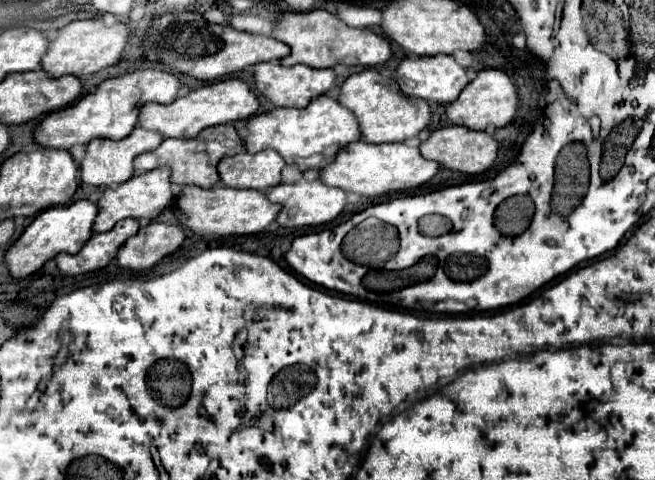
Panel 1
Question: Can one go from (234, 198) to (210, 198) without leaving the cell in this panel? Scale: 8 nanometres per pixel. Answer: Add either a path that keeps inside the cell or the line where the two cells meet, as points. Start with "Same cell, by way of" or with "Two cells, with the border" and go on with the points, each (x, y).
Same cell, by way of (222, 194)

